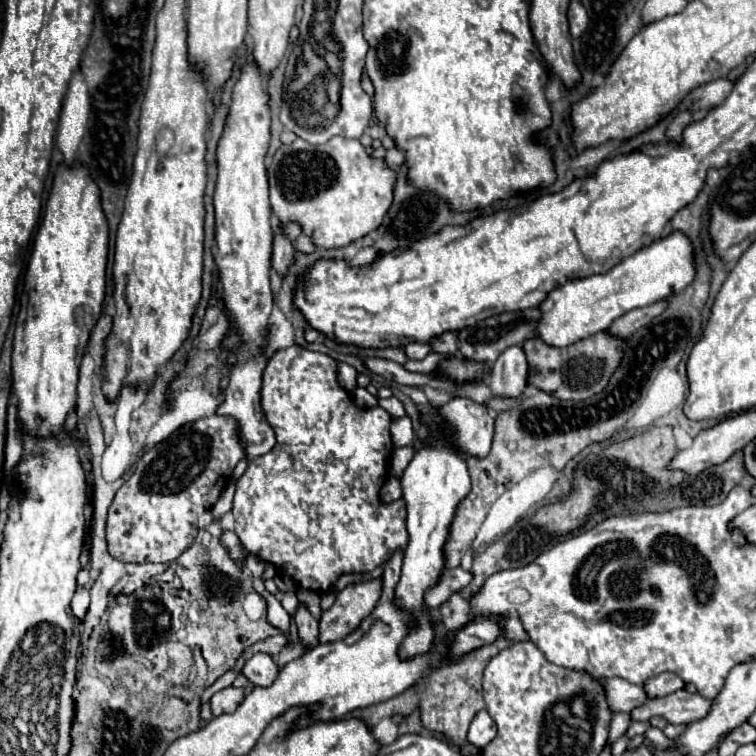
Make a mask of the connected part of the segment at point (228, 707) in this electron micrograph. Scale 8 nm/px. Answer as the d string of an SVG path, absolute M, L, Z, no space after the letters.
M224 688L220 692L216 692L210 700L210 708L212 708L212 714L224 714L224 712L234 712L240 702L244 700L244 692L240 688Z

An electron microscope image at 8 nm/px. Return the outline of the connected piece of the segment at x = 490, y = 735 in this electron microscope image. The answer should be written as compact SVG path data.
M486 710L478 712L478 716L474 716L470 730L468 730L468 742L474 744L476 748L486 748L496 736L496 724L490 718L490 714Z

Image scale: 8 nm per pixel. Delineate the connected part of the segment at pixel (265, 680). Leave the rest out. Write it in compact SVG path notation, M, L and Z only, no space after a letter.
M258 654L246 660L242 674L254 684L254 686L270 686L278 676L278 666L272 662L268 654Z

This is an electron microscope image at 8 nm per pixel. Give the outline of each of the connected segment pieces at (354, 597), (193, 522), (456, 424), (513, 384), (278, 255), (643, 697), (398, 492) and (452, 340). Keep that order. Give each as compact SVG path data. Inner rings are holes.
M380 578L346 586L334 600L334 604L322 612L320 636L322 644L346 638L376 606L380 598Z
M204 416L200 420L180 426L170 438L148 450L134 468L134 474L116 492L106 520L106 544L112 558L122 562L170 562L178 558L194 540L198 532L198 518L212 510L218 502L224 484L228 484L232 470L246 456L240 440L238 422L232 416Z
M456 396L440 408L442 418L452 432L452 442L466 456L486 456L494 436L494 418L484 404Z
M508 346L492 364L490 388L496 396L518 396L526 388L526 354L522 346Z
M280 224L280 232L274 234L274 244L272 244L274 252L272 252L272 266L274 270L284 276L286 268L292 264L292 256L294 256L294 250L292 250L292 244L290 240L286 238L284 234L284 226Z
M610 678L610 680L602 680L602 684L606 684L606 696L608 696L610 708L614 708L614 712L632 712L634 708L644 706L646 702L652 700L646 694L644 686L630 684L626 680Z
M390 476L390 478L386 480L386 484L382 486L380 496L382 496L382 500L386 500L386 502L394 502L394 500L402 498L402 486L400 486L400 480L398 480L396 476Z
M444 332L442 336L436 336L430 342L434 352L442 352L442 354L456 354L458 352L458 334L456 332Z

